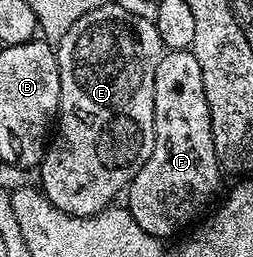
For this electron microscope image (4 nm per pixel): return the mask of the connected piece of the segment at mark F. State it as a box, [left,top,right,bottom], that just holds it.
[125,49,221,239]

